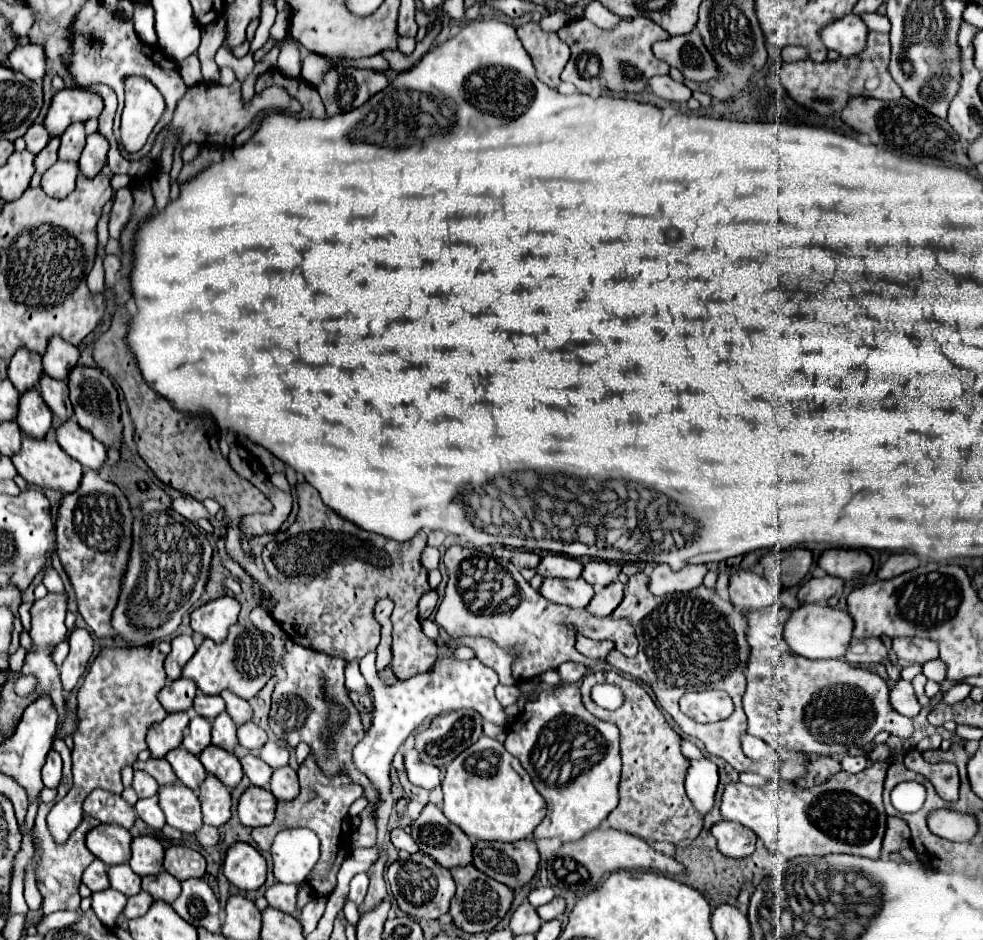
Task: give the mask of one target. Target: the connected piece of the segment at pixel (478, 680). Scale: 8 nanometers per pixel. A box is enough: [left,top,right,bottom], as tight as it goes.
[354,652,508,800]

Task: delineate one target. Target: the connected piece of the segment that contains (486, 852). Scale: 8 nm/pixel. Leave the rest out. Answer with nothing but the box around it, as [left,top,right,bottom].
[474,840,540,890]

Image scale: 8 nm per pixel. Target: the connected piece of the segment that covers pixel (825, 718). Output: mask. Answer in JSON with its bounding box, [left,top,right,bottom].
[742,648,914,754]

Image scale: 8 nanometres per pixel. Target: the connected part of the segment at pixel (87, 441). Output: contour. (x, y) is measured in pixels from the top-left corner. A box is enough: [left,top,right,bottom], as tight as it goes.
[56,418,106,470]

